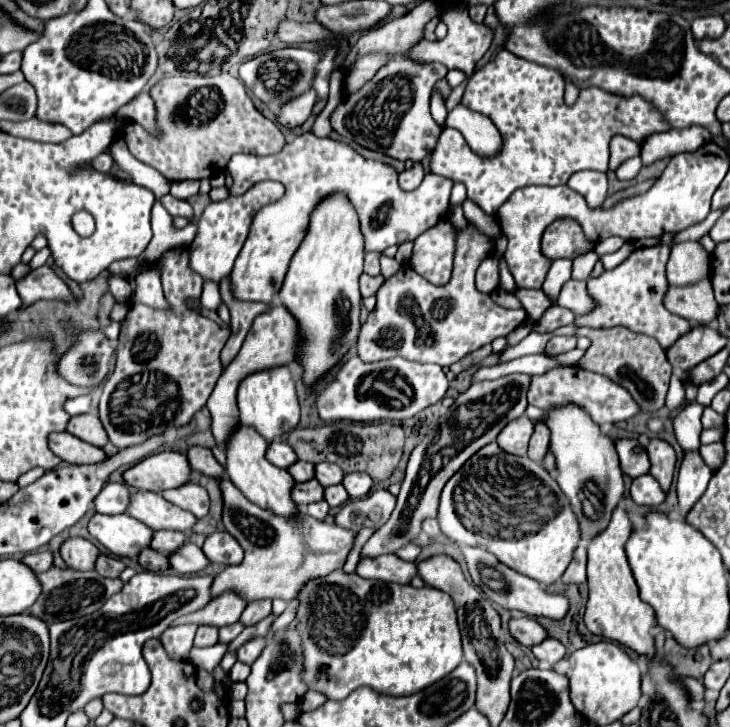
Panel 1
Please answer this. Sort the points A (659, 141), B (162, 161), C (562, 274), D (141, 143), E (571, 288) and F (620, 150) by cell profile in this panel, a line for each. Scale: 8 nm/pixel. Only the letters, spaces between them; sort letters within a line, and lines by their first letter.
A
B D
C
E
F

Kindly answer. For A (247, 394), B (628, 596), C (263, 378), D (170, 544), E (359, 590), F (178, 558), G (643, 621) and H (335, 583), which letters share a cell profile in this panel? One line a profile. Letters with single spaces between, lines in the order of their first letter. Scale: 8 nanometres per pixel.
A C
B G
D
E H
F

